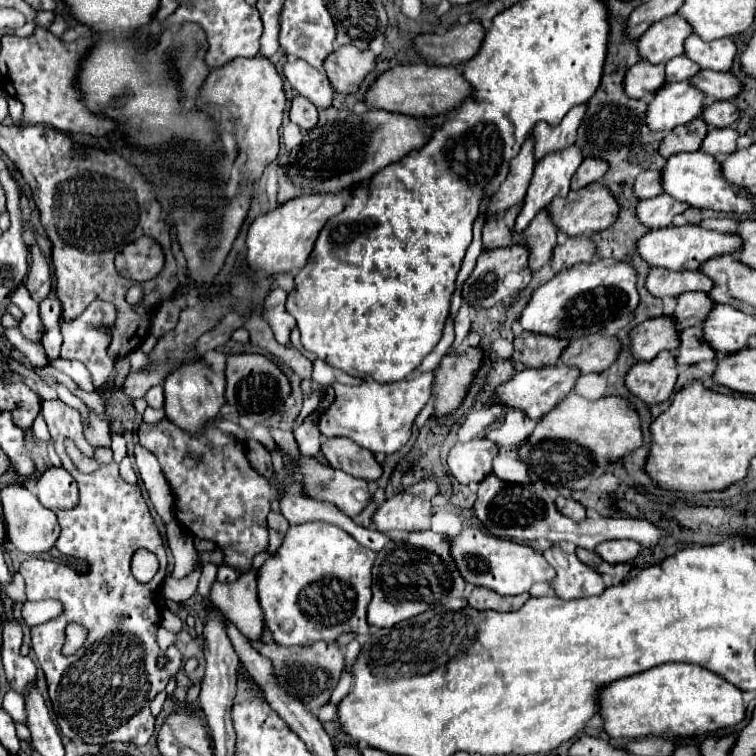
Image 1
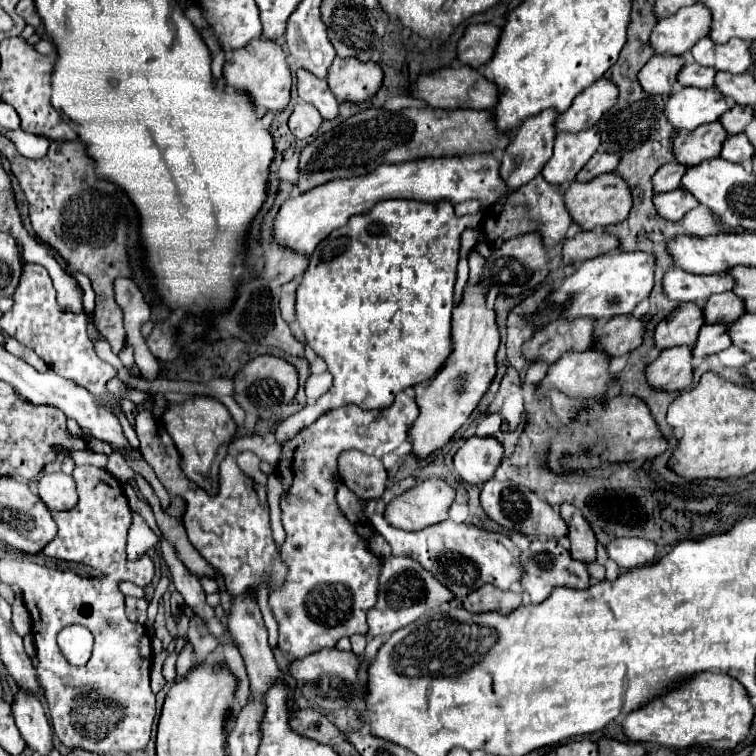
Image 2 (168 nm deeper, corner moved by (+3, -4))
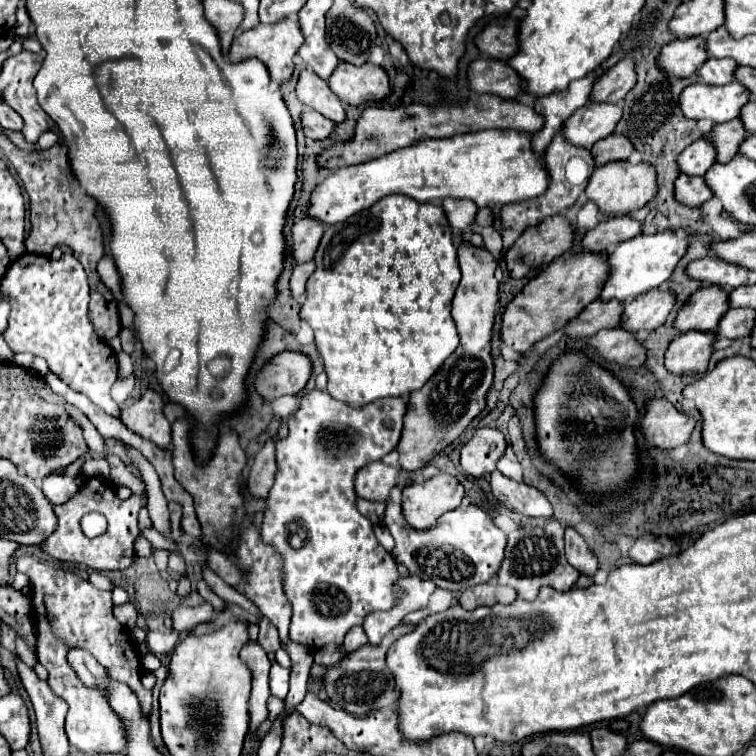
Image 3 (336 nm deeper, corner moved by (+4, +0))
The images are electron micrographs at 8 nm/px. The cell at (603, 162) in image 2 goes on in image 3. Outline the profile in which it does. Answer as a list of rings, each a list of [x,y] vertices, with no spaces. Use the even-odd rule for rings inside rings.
[[[611,133],[609,137],[597,141],[591,149],[593,157],[595,157],[595,163],[597,165],[605,165],[609,161],[621,161],[621,159],[627,159],[631,153],[633,153],[633,143],[623,137],[623,135],[617,135],[617,133]]]

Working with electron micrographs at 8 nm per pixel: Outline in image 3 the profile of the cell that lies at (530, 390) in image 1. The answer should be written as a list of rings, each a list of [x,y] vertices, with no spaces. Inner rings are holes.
[[[601,329],[597,335],[585,341],[587,347],[595,349],[603,359],[625,363],[627,367],[639,367],[645,363],[647,349],[637,341],[637,335],[623,329]]]

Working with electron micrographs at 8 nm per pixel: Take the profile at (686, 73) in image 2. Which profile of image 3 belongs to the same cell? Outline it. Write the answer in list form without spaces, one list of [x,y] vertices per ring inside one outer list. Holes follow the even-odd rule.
[[[709,59],[701,65],[701,69],[697,71],[701,81],[707,85],[727,85],[729,81],[735,79],[735,69],[737,69],[737,61],[733,59]]]

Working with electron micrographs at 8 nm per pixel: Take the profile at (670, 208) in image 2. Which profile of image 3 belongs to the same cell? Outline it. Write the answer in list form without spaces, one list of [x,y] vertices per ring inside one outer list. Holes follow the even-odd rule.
[[[681,175],[675,185],[675,197],[677,201],[693,207],[701,207],[705,201],[713,197],[711,189],[705,183],[705,177],[689,177]]]

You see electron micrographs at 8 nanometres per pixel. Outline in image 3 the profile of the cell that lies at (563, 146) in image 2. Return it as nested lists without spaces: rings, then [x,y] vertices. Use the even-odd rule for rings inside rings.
[[[589,101],[565,121],[565,137],[573,141],[573,145],[589,149],[595,141],[613,133],[621,115],[623,109],[619,105]]]

